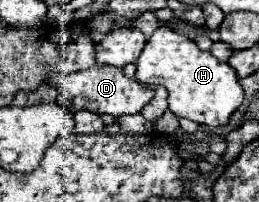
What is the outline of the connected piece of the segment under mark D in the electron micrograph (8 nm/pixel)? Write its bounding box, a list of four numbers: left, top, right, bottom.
[56,64,154,116]

